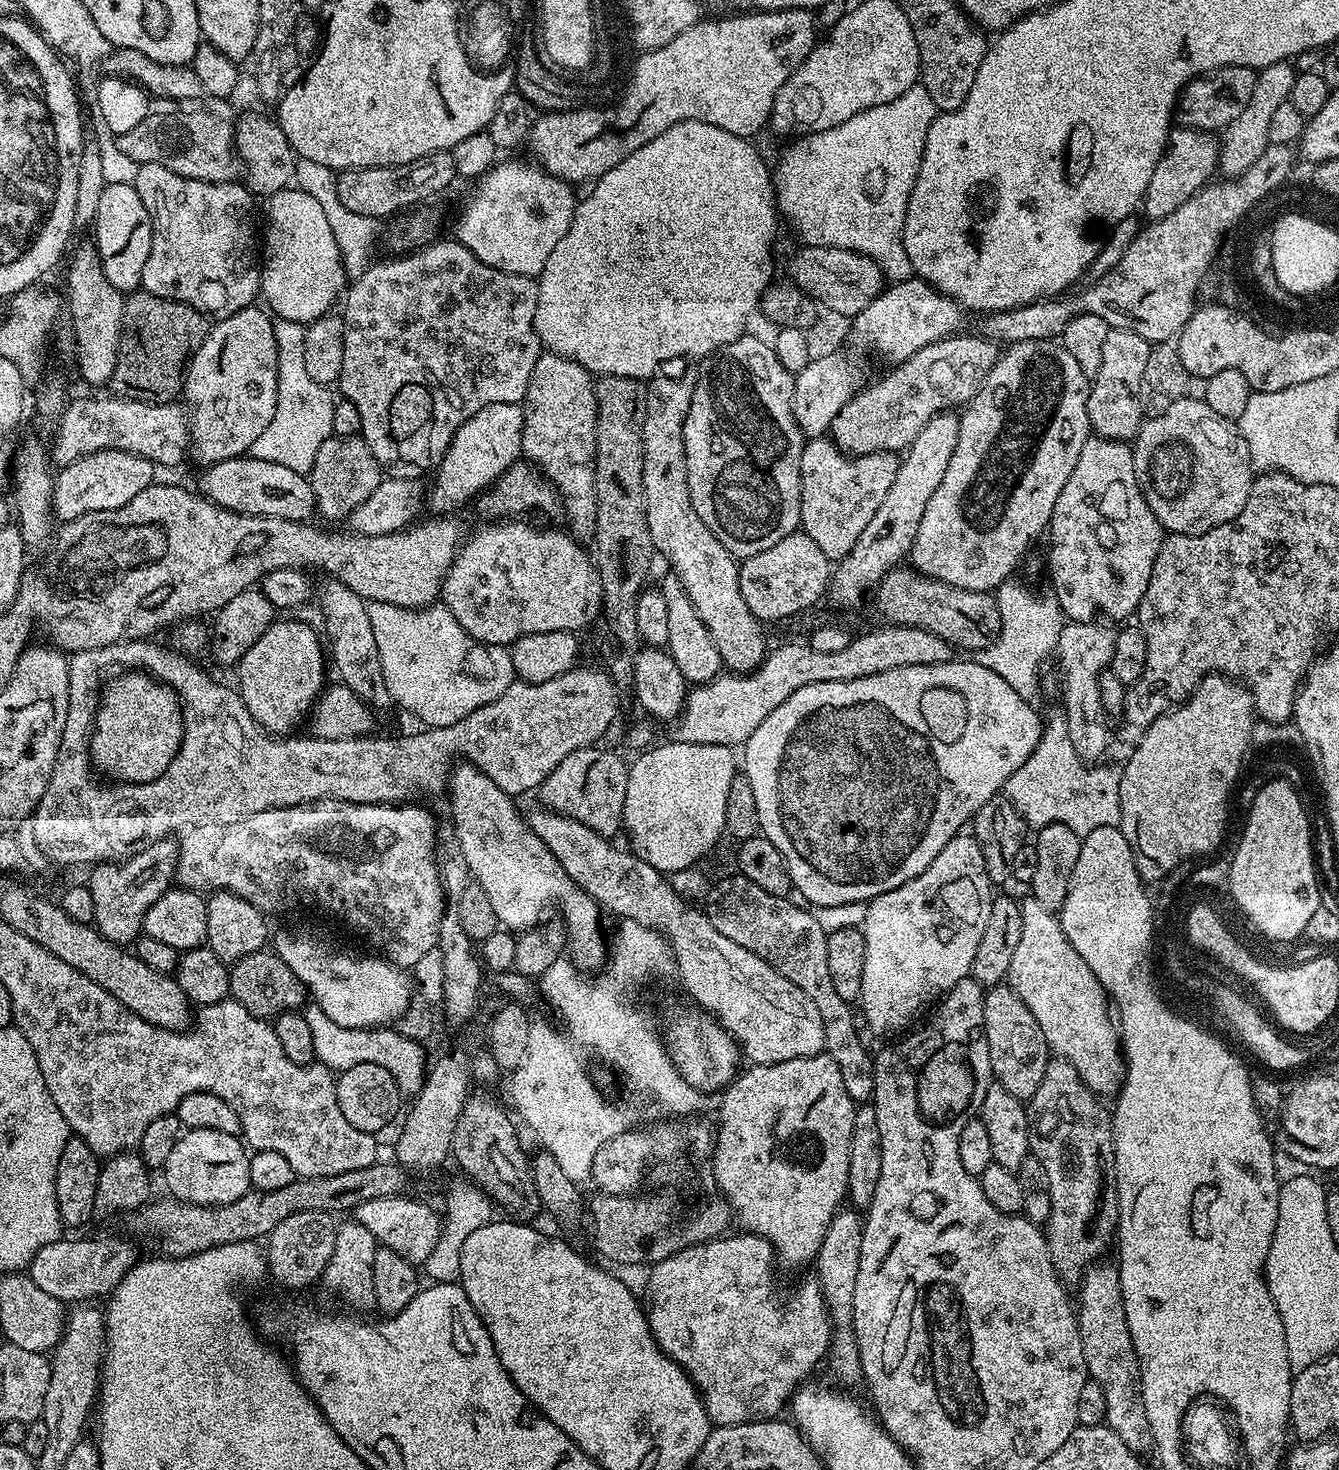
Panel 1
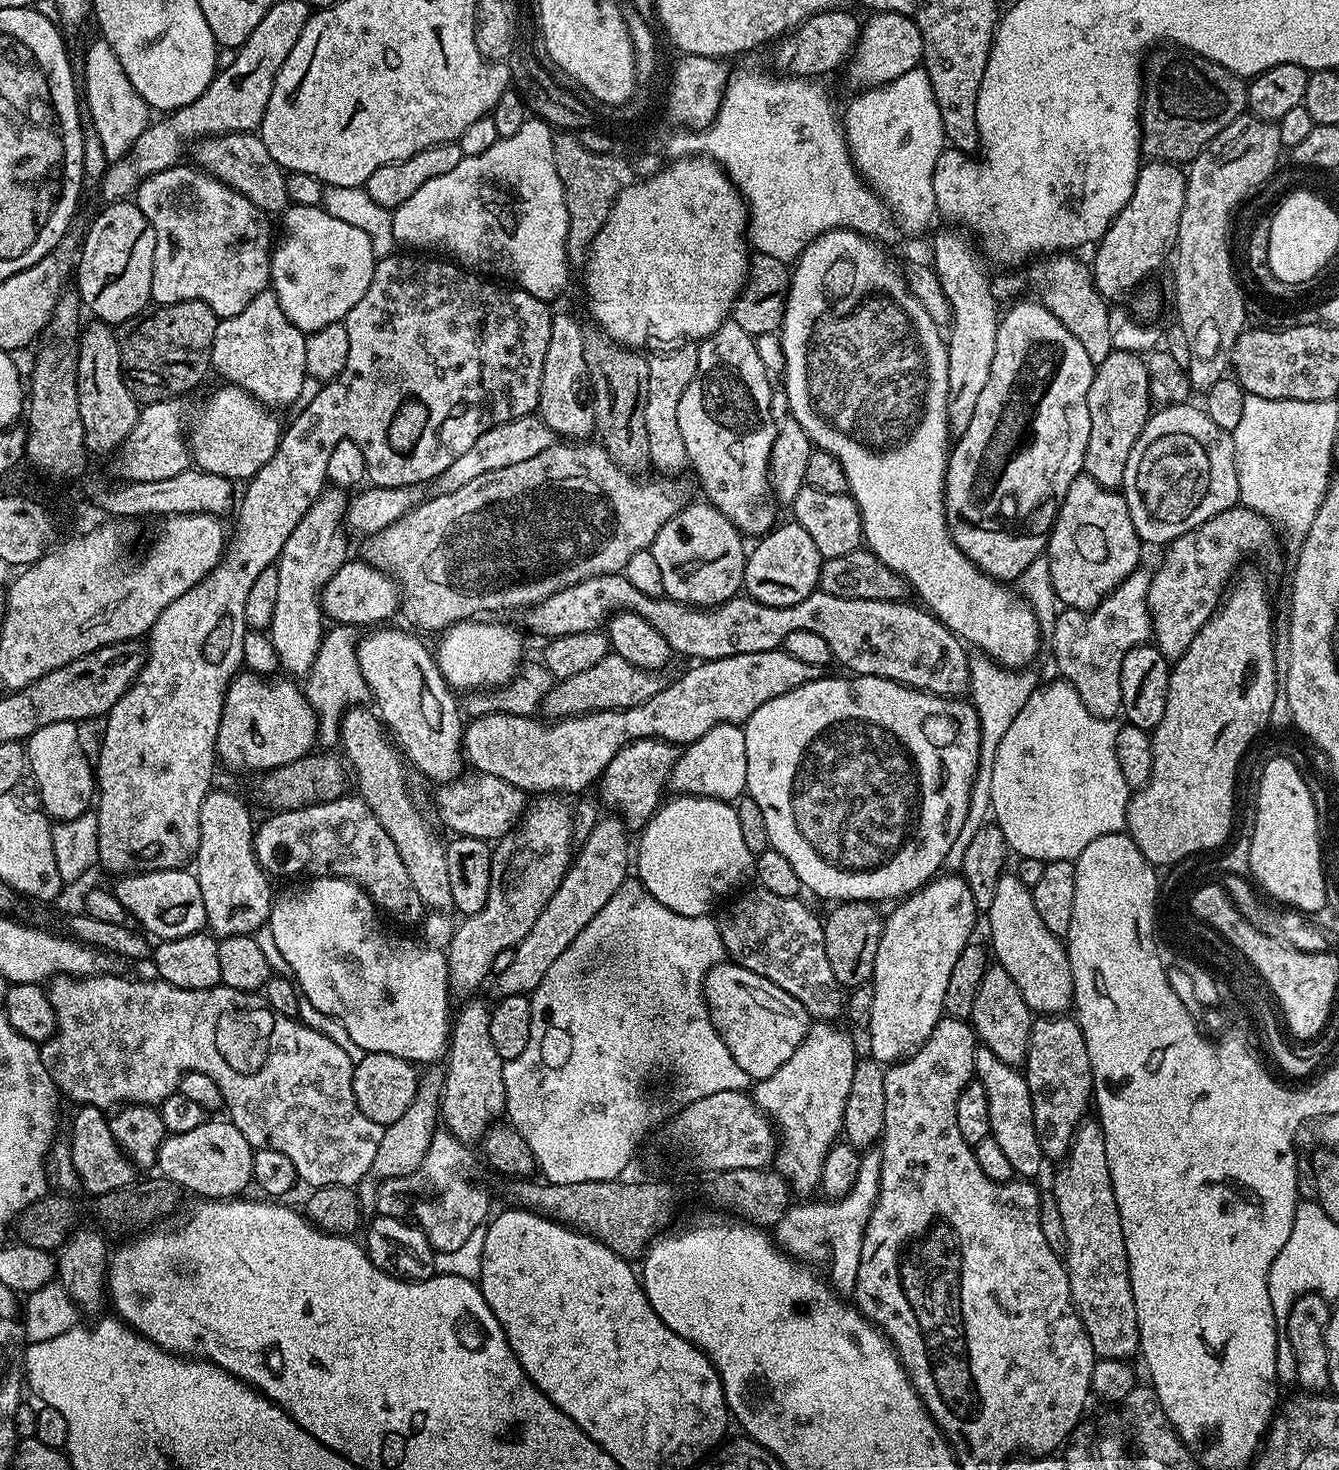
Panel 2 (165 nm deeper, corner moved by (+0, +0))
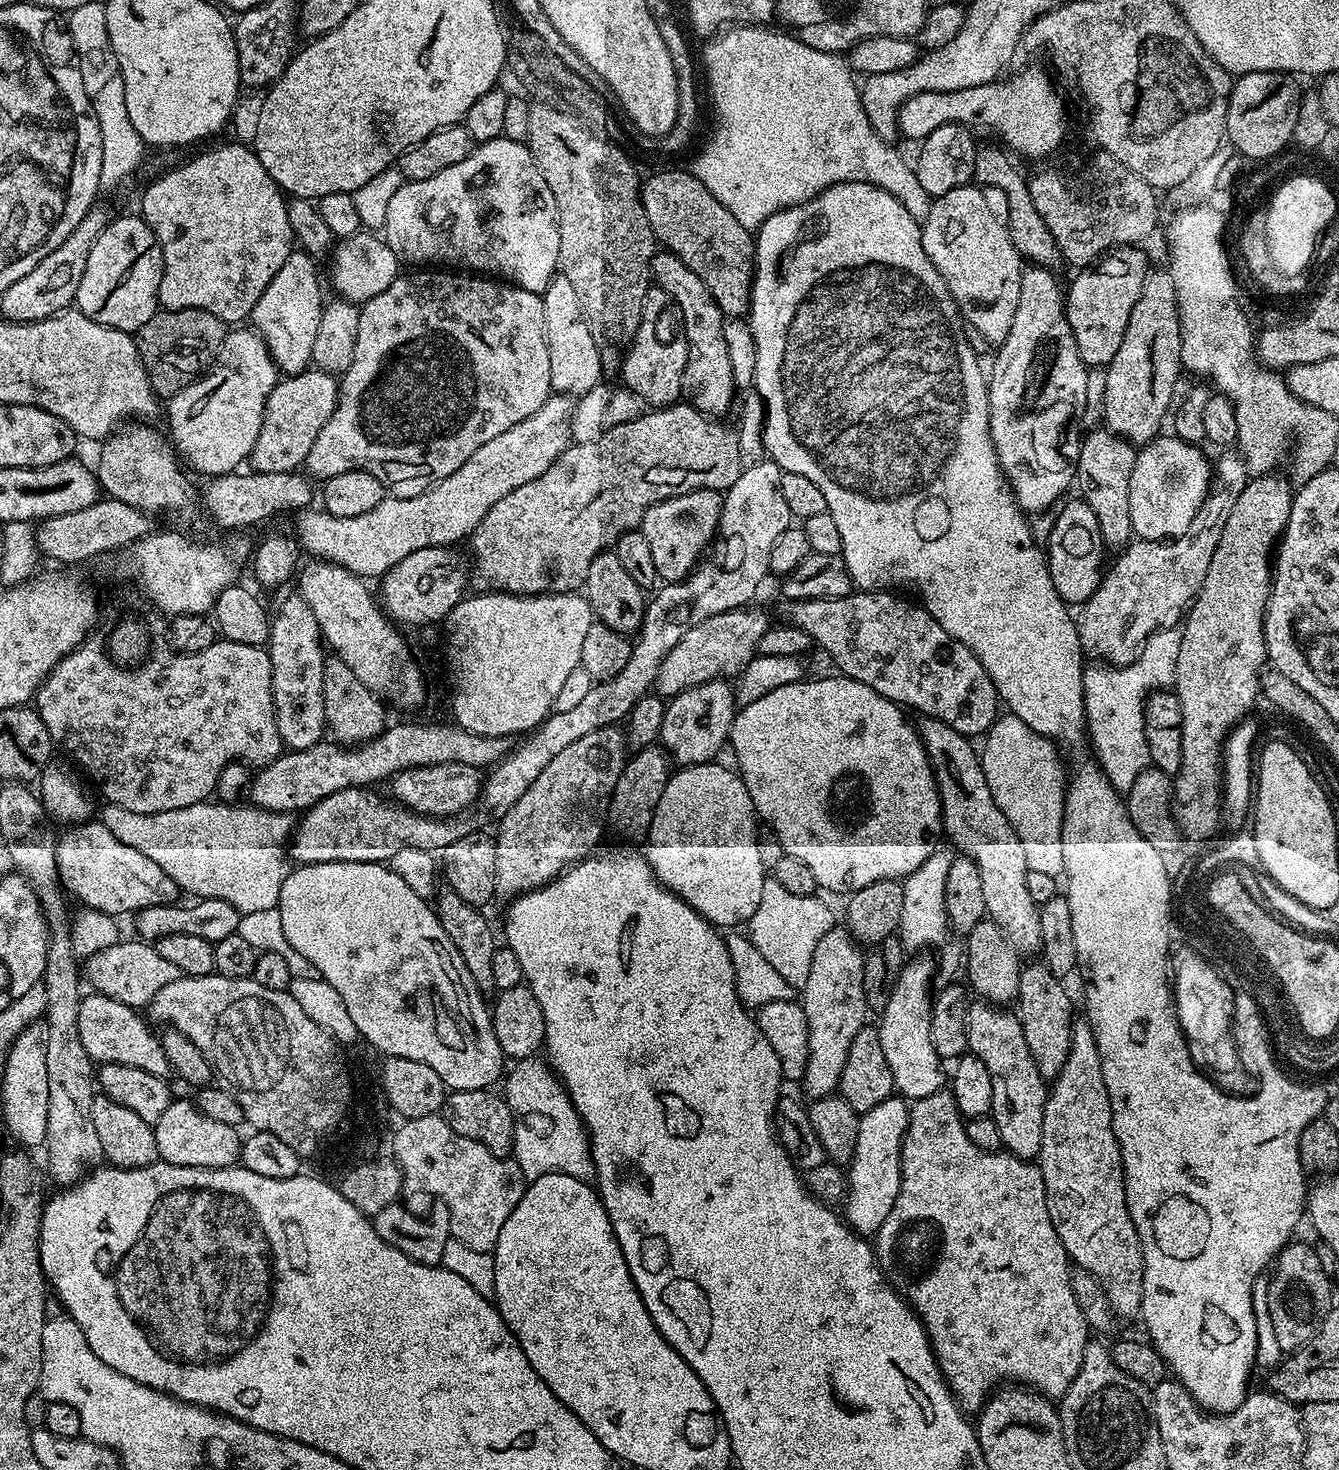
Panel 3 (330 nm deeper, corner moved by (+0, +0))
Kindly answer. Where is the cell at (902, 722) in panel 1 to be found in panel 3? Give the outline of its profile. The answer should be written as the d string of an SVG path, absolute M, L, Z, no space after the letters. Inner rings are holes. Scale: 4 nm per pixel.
M843 674L835 675L824 676L821 680L805 678L798 684L778 686L778 690L770 690L766 698L743 705L732 723L730 748L736 751L735 767L748 787L759 819L776 835L785 853L800 859L812 871L817 885L823 891L825 888L828 892L851 894L879 880L903 881L914 870L918 870L937 851L936 839L941 839L944 819L940 809L940 793L936 790L935 771L928 760L928 752L924 749L917 725L904 717L905 709L892 700L882 698L882 694L870 690L870 686L862 682Z

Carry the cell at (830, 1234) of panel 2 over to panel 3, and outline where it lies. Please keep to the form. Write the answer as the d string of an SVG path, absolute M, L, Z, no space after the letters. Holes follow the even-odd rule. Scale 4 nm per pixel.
M893 1094L878 1102L874 1110L860 1116L858 1146L854 1146L852 1162L846 1172L848 1190L842 1201L842 1215L849 1226L865 1238L875 1237L898 1199L902 1182L902 1142L908 1125L909 1107L909 1101L903 1096Z

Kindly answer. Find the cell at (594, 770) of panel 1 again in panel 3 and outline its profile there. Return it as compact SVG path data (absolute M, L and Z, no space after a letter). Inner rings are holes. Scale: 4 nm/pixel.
M717 678L687 688L667 701L659 743L675 763L677 760L677 765L711 764L729 743L737 711L736 693L727 679Z

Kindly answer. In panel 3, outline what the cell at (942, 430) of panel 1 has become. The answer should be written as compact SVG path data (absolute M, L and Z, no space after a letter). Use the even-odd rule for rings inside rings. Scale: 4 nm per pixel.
M965 186L935 197L930 214L926 214L922 222L920 233L922 250L926 250L926 258L934 262L938 274L956 299L961 317L977 329L990 346L999 346L1004 343L1006 334L1010 334L1010 322L1014 322L1014 310L1018 310L1022 258L1014 250L1014 242L1010 242L1007 223L1001 217L1000 220L996 217L995 210L988 205L984 195L983 187Z

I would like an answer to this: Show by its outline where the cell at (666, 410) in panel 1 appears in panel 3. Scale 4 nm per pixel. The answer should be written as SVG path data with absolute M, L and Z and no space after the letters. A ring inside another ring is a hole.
M652 286L648 289L648 298L644 306L644 321L640 323L638 334L632 339L622 356L619 375L624 376L622 380L623 387L629 388L633 394L648 406L667 406L675 404L681 399L682 389L684 386L684 371L688 361L688 343L683 334L676 334L667 340L664 336L656 333L656 319L664 312L664 303L669 303L670 297L663 288Z

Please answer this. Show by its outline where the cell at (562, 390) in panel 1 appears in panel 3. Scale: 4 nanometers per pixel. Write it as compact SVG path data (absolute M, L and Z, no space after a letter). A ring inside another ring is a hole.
M555 275L542 293L542 318L544 319L544 337L546 350L550 350L550 382L553 393L579 398L585 396L594 386L602 383L605 375L600 361L600 345L578 306L578 293L572 289L570 281L562 275Z

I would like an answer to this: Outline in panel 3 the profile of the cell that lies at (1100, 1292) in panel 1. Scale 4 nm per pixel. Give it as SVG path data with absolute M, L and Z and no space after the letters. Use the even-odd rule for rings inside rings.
M1076 1022L1072 1026L1070 1038L1070 1054L1066 1058L1066 1066L1051 1081L1048 1101L1044 1103L1044 1117L1042 1118L1042 1146L1038 1157L1042 1182L1046 1186L1046 1206L1050 1210L1050 1218L1062 1246L1067 1250L1071 1263L1082 1266L1094 1274L1094 1278L1100 1282L1106 1298L1110 1302L1113 1313L1124 1320L1136 1320L1140 1315L1142 1306L1142 1274L1144 1273L1144 1259L1142 1258L1142 1242L1138 1238L1138 1230L1134 1230L1134 1222L1128 1213L1126 1206L1126 1190L1124 1189L1124 1167L1122 1166L1122 1154L1116 1141L1116 1135L1112 1129L1112 1111L1110 1110L1110 1094L1106 1094L1106 1082L1102 1082L1102 1062L1098 1054L1098 1046L1094 1042L1094 1034L1087 1023Z

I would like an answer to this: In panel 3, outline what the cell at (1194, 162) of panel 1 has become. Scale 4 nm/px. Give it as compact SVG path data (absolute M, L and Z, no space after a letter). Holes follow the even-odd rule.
M1117 246L1100 257L1094 270L1077 271L1072 285L1066 288L1066 311L1070 330L1074 334L1078 354L1089 369L1104 368L1114 358L1114 354L1118 354L1118 346L1122 346L1122 334L1130 322L1130 310L1134 310L1134 302L1138 302L1144 283L1150 275L1148 260L1140 251L1141 249L1136 246Z

